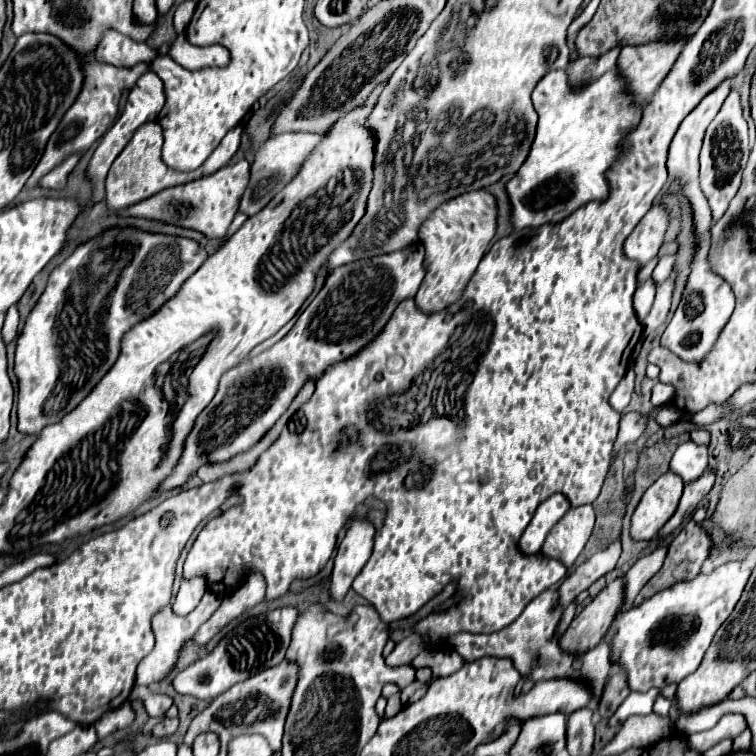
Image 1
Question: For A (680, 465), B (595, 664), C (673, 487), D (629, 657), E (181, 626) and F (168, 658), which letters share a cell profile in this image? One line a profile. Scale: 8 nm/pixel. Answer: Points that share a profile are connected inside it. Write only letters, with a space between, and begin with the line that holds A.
A
B
C
D
E F

